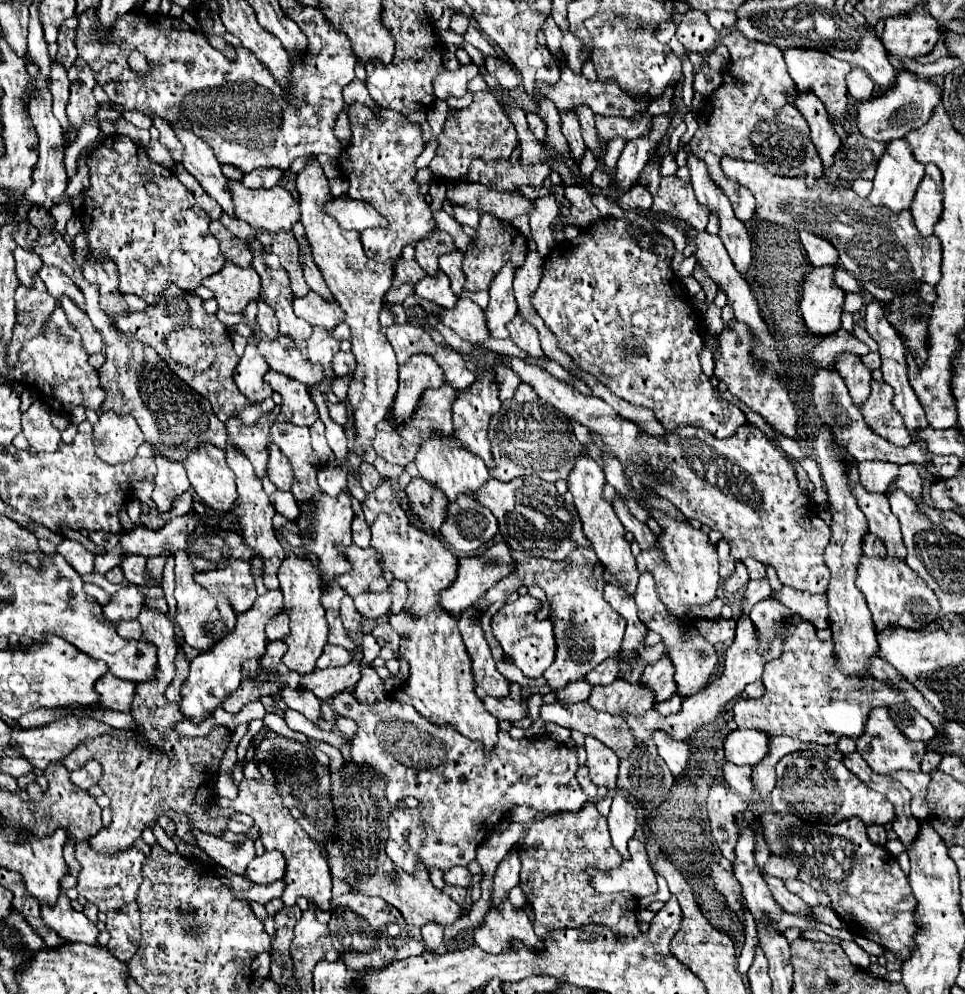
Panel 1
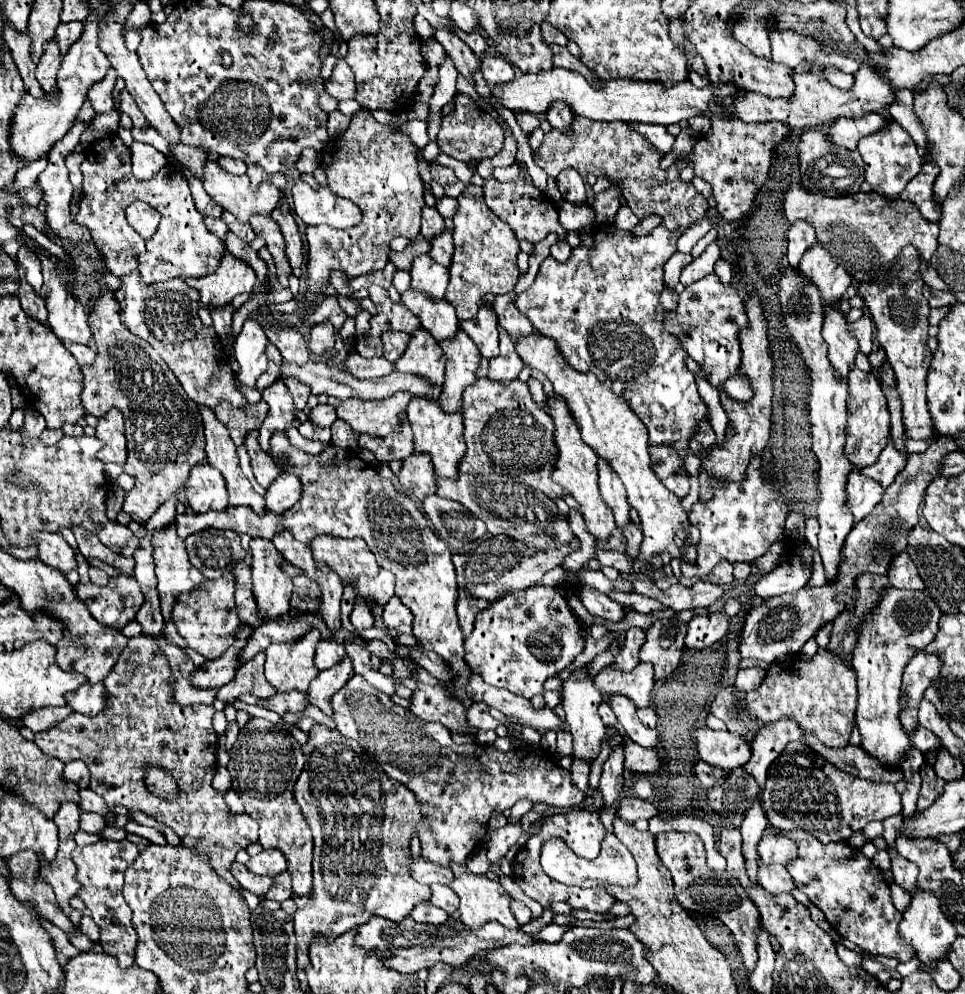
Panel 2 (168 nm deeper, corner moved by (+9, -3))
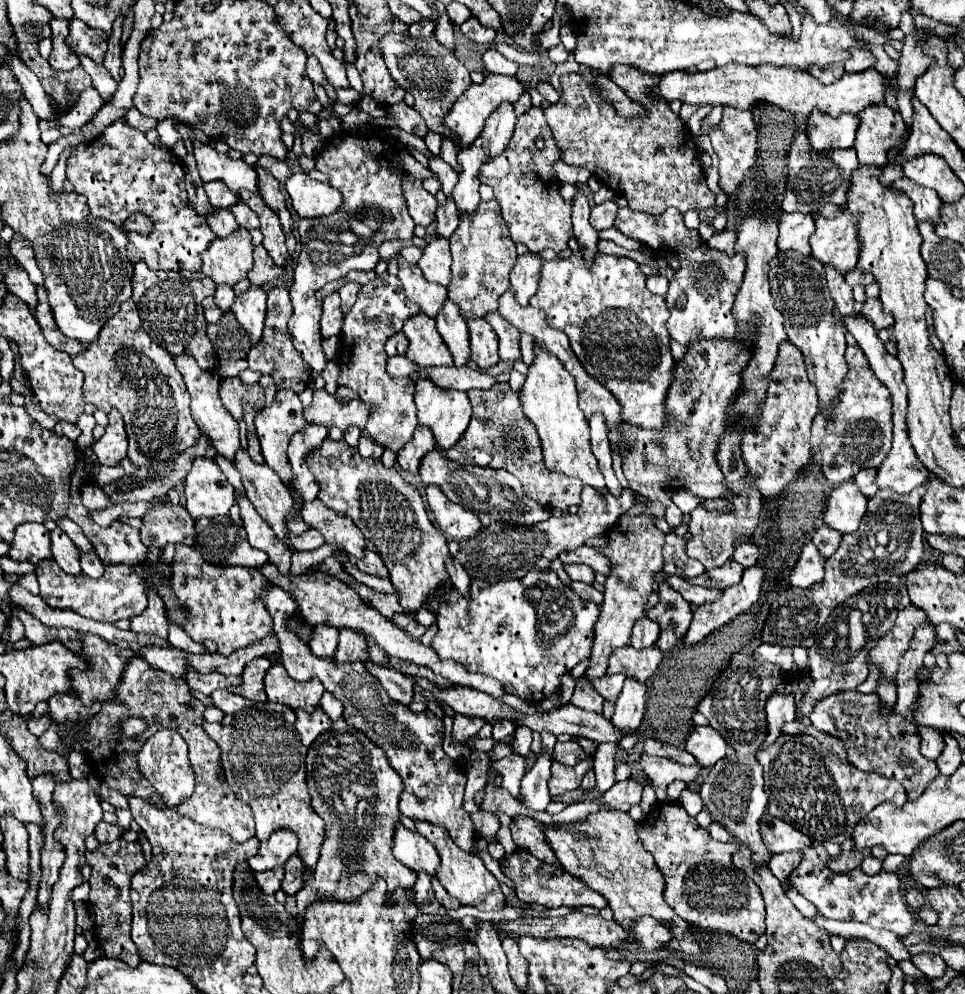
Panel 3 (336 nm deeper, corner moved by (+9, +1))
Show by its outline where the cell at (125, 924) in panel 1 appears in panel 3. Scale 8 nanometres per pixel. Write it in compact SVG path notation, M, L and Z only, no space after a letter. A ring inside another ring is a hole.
M117 838L115 842L101 844L95 852L85 854L87 862L91 864L91 878L89 878L89 908L95 916L95 936L99 946L103 948L105 956L119 958L127 962L129 966L135 966L141 962L139 952L135 950L135 944L131 940L131 876L139 872L139 868L145 868L147 862L143 858L143 850L139 842L127 842L123 838Z

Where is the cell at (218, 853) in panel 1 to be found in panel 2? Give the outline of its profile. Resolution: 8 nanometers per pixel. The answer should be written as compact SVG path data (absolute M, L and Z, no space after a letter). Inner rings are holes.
M233 860L231 862L231 874L235 876L235 880L245 888L245 890L249 890L249 892L253 892L253 894L265 894L269 888L271 888L271 878L267 878L267 876L257 876L257 874L253 874L253 872L249 872L241 862L237 862L237 860Z

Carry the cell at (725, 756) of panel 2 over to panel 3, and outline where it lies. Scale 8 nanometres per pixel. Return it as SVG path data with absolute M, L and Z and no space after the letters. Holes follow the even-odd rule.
M695 726L687 738L685 750L689 754L693 754L695 760L703 768L713 766L717 760L721 760L723 756L729 754L729 746L727 746L725 738L711 726Z

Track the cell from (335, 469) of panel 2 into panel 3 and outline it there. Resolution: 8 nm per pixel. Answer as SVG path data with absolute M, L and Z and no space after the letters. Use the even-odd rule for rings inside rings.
M327 438L319 450L309 452L307 462L319 482L319 500L337 514L351 516L365 536L365 548L381 556L397 590L399 604L417 612L427 604L431 594L437 594L431 602L431 612L435 614L443 594L451 590L445 568L445 558L451 554L443 532L431 520L427 520L427 532L423 532L423 512L427 510L419 490L405 482L395 468L385 468L375 458L363 458L345 440L335 442ZM439 588L443 590L439 592Z

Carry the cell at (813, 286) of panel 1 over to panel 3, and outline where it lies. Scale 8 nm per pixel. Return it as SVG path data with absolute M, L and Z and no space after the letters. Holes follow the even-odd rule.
M843 208L843 214L837 218L815 216L815 234L811 236L813 256L825 264L833 264L839 272L855 268L859 256L859 234L857 234L857 216Z

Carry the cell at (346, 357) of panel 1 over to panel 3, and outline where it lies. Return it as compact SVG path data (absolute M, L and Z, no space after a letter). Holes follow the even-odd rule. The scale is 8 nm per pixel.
M393 356L387 360L387 372L395 378L407 378L407 376L413 376L415 372L419 372L419 366L411 364L411 360L407 360L407 356Z

